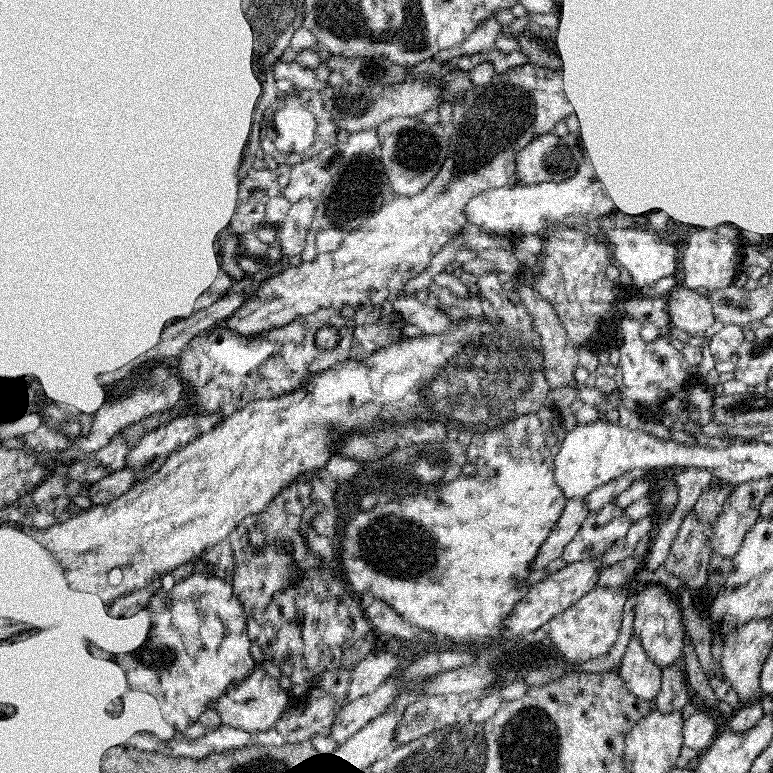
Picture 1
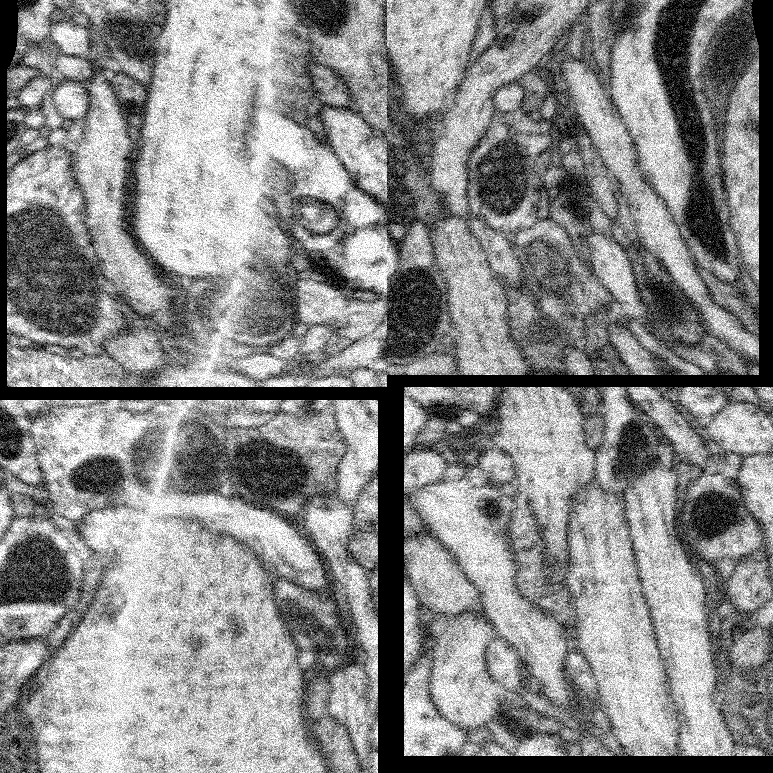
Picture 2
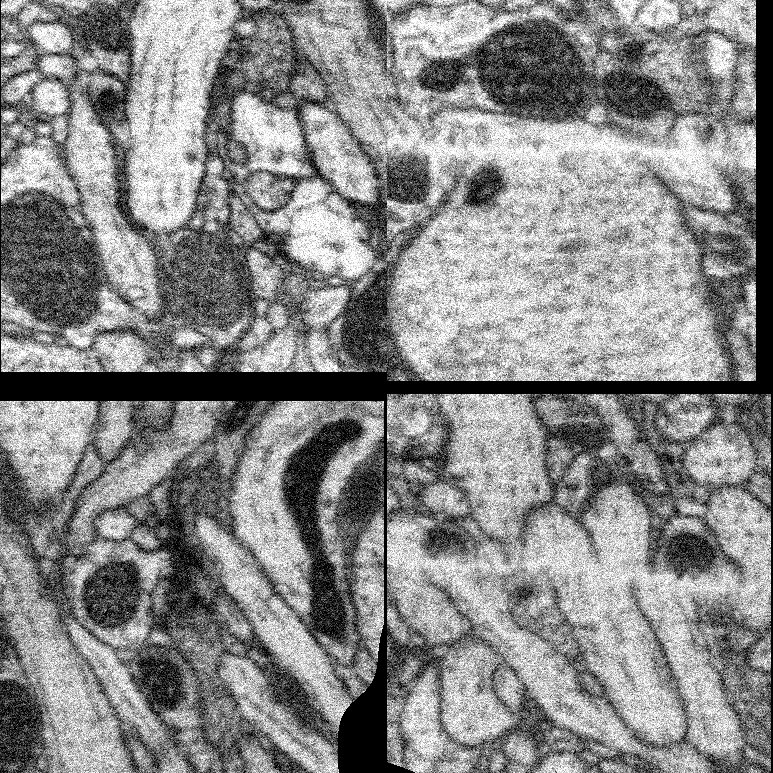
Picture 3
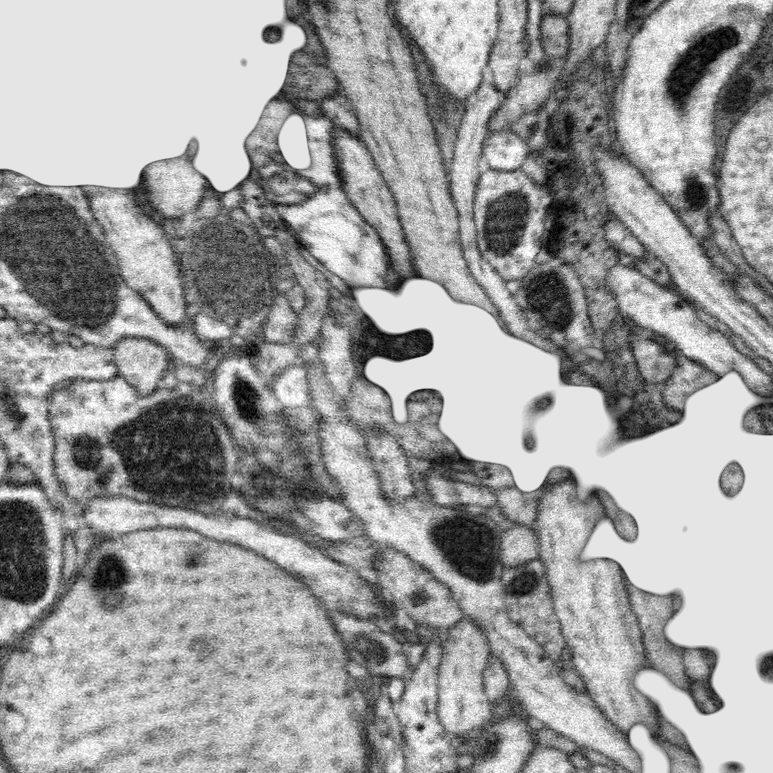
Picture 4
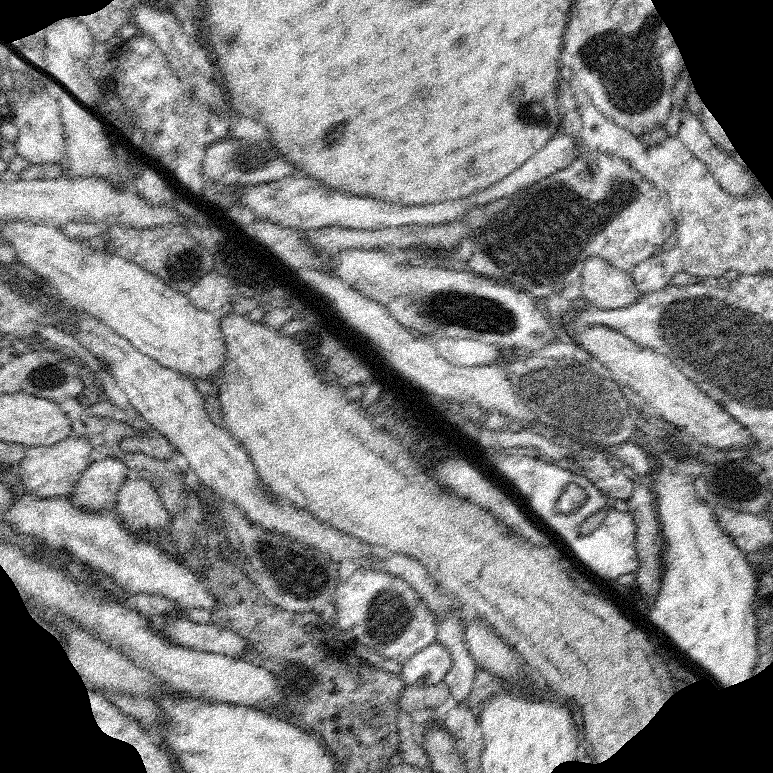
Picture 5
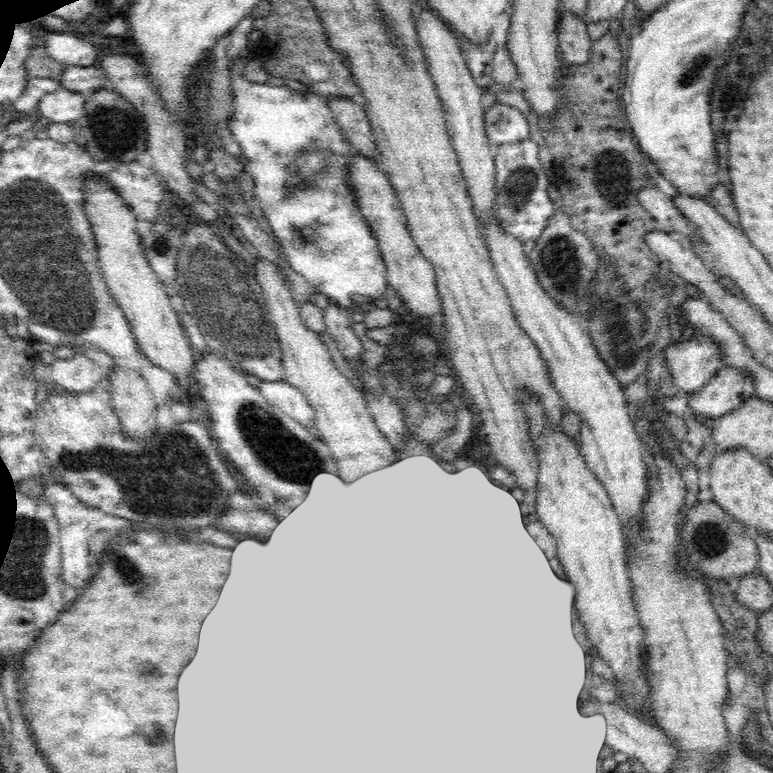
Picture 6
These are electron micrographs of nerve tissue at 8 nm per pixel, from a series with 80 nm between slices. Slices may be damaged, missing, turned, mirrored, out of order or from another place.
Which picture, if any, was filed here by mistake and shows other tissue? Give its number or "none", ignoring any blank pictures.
1

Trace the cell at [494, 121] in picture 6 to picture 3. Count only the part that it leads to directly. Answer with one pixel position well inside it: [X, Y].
[118, 525]

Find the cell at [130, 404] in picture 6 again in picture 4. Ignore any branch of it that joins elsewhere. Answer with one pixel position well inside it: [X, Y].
[142, 362]

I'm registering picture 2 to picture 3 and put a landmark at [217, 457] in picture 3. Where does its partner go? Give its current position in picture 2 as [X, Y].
[594, 19]

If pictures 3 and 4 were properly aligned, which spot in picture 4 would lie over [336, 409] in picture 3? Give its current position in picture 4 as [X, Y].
[715, 14]

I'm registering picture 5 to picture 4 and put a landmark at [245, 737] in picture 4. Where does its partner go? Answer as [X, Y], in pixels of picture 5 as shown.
[350, 24]

